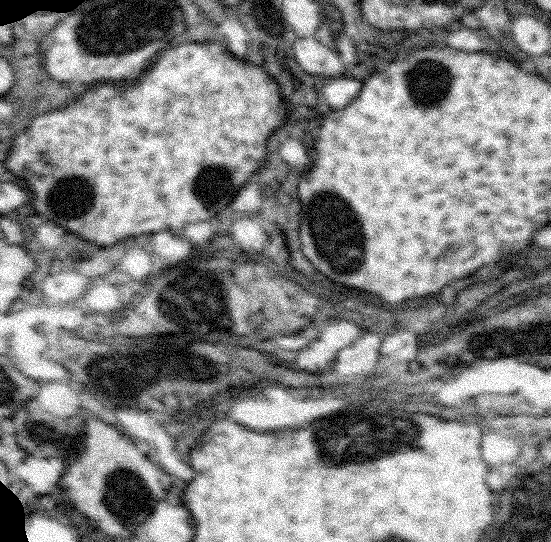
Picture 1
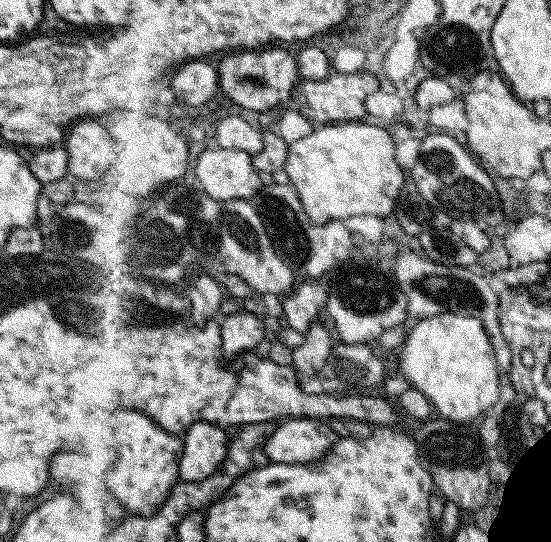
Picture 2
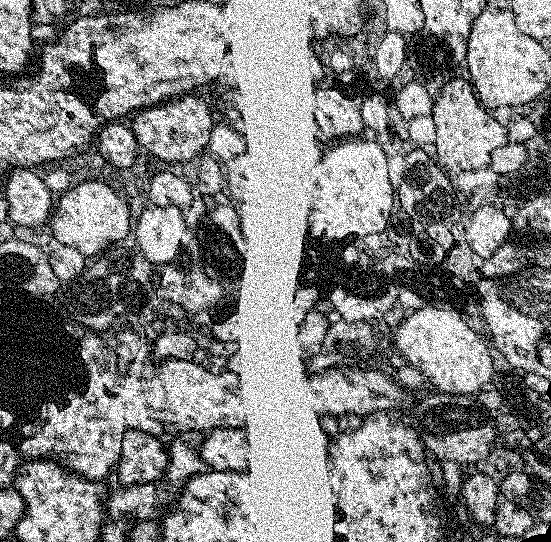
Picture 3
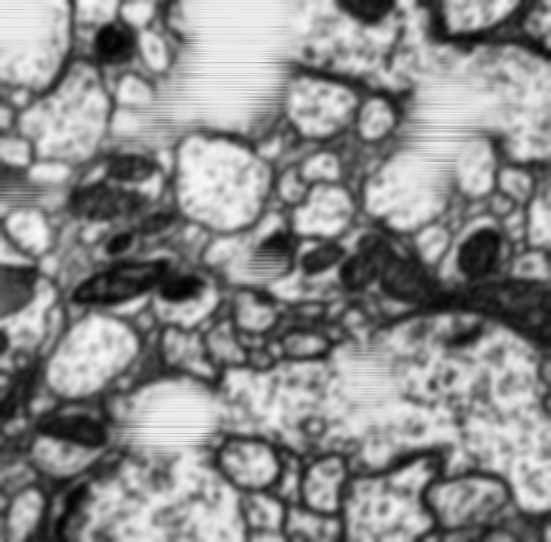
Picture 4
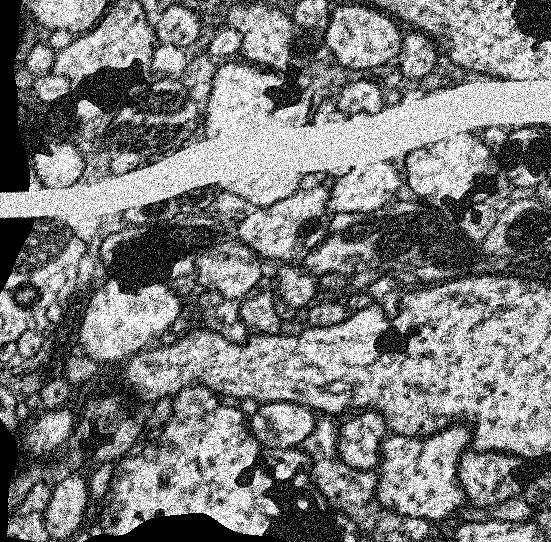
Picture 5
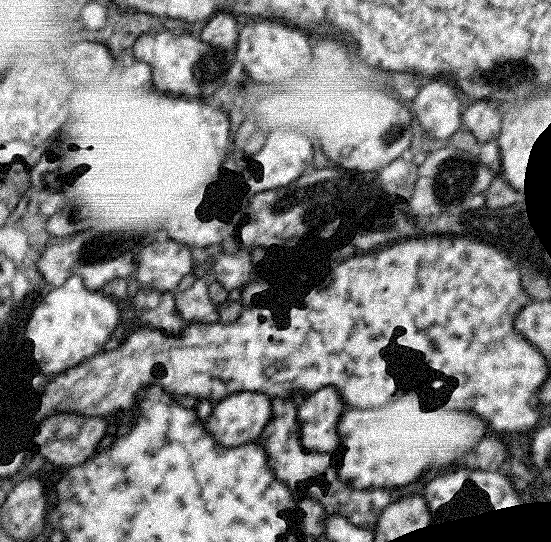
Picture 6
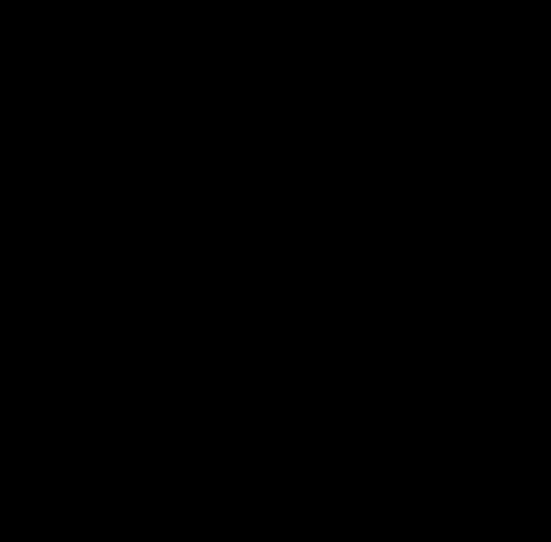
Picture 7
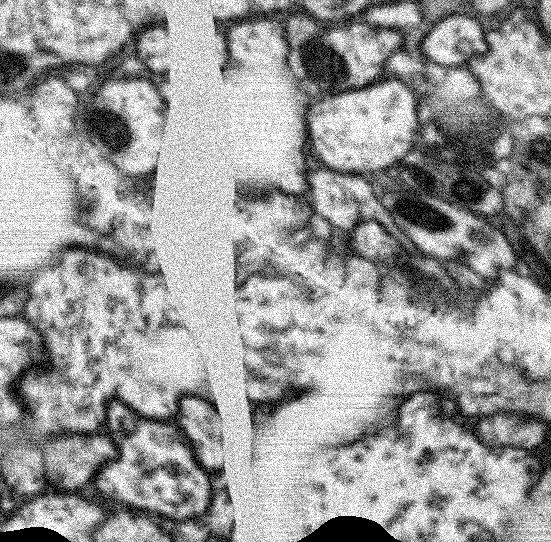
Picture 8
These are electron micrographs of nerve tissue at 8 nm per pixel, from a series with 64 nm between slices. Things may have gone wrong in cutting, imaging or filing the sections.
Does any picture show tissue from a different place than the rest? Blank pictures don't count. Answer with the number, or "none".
1

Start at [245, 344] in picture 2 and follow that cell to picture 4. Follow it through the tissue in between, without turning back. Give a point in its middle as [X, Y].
[301, 345]

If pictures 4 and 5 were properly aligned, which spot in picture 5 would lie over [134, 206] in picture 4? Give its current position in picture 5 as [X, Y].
[162, 138]

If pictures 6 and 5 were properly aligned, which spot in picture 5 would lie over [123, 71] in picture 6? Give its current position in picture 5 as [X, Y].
[215, 37]

